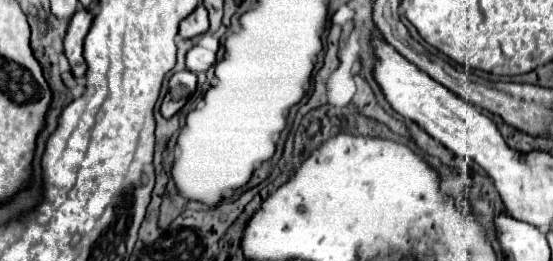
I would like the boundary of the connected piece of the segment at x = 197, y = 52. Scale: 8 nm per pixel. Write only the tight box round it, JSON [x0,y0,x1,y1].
[186,46,216,72]

